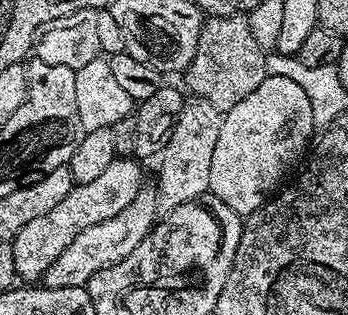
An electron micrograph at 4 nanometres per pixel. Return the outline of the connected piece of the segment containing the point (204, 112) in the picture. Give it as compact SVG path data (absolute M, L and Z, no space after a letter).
M192 98L185 103L184 109L178 114L178 122L174 126L170 142L158 157L160 177L154 182L154 188L158 193L161 209L171 210L199 201L209 191L210 162L222 122L222 113L210 106L210 102Z

